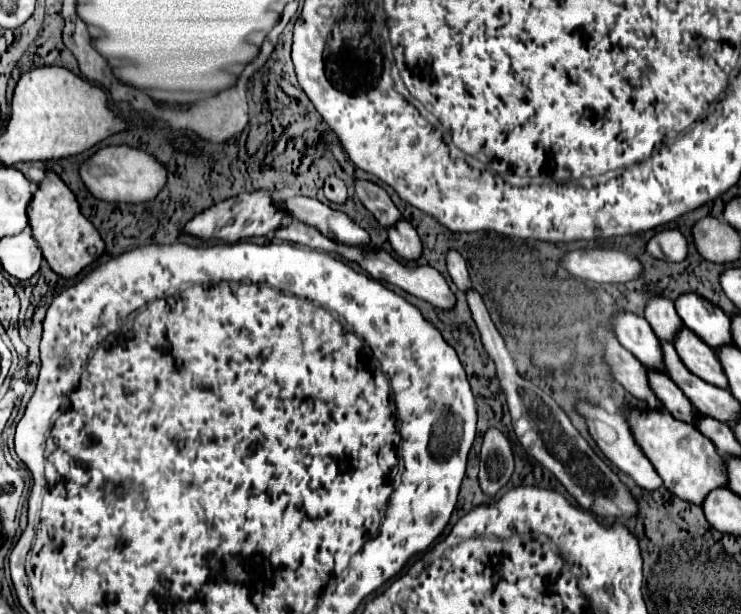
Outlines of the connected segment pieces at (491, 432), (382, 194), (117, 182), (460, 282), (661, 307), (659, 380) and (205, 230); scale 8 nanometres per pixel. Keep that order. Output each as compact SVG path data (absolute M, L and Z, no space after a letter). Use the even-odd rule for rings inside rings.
M489 428L483 436L479 484L483 494L495 496L513 474L513 452L509 440L497 430Z
M357 180L355 182L355 194L363 202L363 206L377 218L377 222L383 228L391 228L403 218L399 208L387 196L387 192L381 186L373 184L373 182Z
M105 146L79 166L79 176L91 196L103 202L139 204L157 198L167 184L167 168L151 154L131 146ZM157 168L157 176L155 176Z
M457 250L447 252L447 268L449 268L449 274L451 274L455 286L461 292L469 292L471 280L469 280L469 274L467 274L467 262L463 260L463 256Z
M663 296L651 298L645 308L645 320L651 324L659 340L673 342L677 332L683 328L681 318L675 312L675 304Z
M649 370L649 384L653 388L653 392L657 394L657 398L665 404L667 412L681 422L693 424L693 404L689 402L689 398L683 396L683 392L677 388L677 384L663 374L657 374L653 370Z
M259 190L259 192L251 192L251 194L239 194L235 198L229 198L217 206L207 208L205 212L197 214L193 220L189 220L183 226L183 234L191 234L199 240L223 240L223 242L239 242L245 238L253 238L253 236L265 236L269 232L273 232L275 228L281 226L281 218L285 216L285 212L277 210L273 206L273 200L269 196L269 192Z

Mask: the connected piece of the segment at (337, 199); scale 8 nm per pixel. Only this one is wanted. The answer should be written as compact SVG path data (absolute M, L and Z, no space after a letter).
M329 176L325 180L325 188L323 190L325 190L327 200L331 200L335 204L345 204L345 200L347 200L347 186L345 186L343 180L339 180L335 176Z

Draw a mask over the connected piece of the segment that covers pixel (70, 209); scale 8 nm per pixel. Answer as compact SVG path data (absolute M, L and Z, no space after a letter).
M49 172L45 176L45 180L41 182L39 190L35 192L35 196L31 200L29 224L31 224L33 236L39 244L45 260L49 262L53 272L63 278L75 278L83 268L93 264L105 252L105 242L101 240L99 232L79 212L79 204L75 200L73 192L53 172Z

